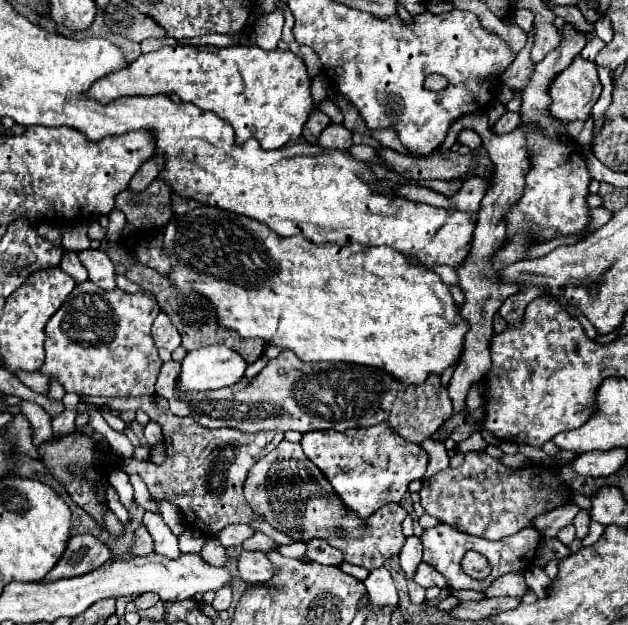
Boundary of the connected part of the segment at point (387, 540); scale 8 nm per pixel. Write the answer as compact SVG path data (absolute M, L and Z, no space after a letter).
M282 440L266 458L262 458L250 468L244 484L246 500L252 506L252 510L264 516L264 520L272 528L284 532L286 536L296 538L298 542L322 538L330 546L340 548L346 556L346 562L364 566L368 570L384 566L404 546L406 536L402 534L400 524L406 518L406 510L400 504L392 502L390 506L382 506L382 510L376 510L374 514L370 514L370 518L362 520L358 518L358 514L352 514L352 510L346 508L338 494L334 494L334 488L330 486L326 476L316 474L310 480L276 482L276 472L320 472L320 470L310 460L304 458L304 452L298 442L286 440Z

